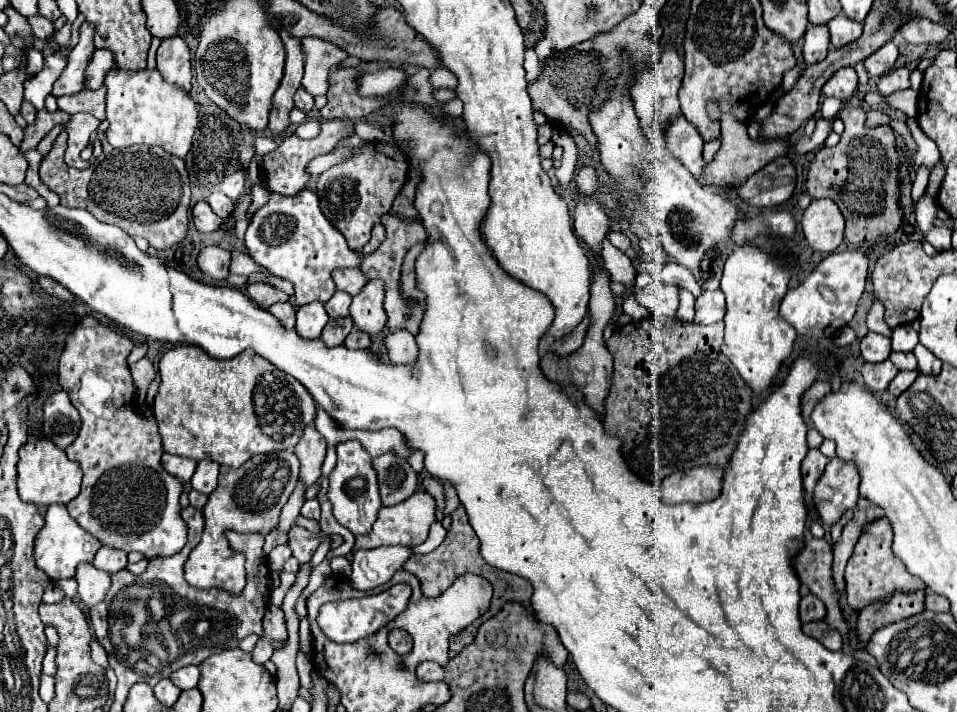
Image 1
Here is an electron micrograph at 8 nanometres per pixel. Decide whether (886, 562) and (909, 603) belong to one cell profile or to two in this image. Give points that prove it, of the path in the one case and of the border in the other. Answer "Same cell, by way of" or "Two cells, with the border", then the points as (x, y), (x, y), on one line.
Two cells, with the border (858, 613), (861, 613), (865, 606), (872, 605), (876, 601), (884, 601), (884, 599), (892, 597), (894, 593), (926, 589)

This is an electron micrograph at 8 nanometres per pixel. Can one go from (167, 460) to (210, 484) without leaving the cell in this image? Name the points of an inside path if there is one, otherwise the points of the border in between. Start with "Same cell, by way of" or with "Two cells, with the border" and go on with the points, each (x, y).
Two cells, with the border (189, 484), (191, 478), (193, 477), (193, 474), (195, 473), (198, 461)

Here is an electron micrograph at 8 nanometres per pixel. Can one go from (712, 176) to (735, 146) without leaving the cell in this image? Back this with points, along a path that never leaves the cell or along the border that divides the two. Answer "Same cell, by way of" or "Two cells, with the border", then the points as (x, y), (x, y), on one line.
Same cell, by way of (729, 164)

